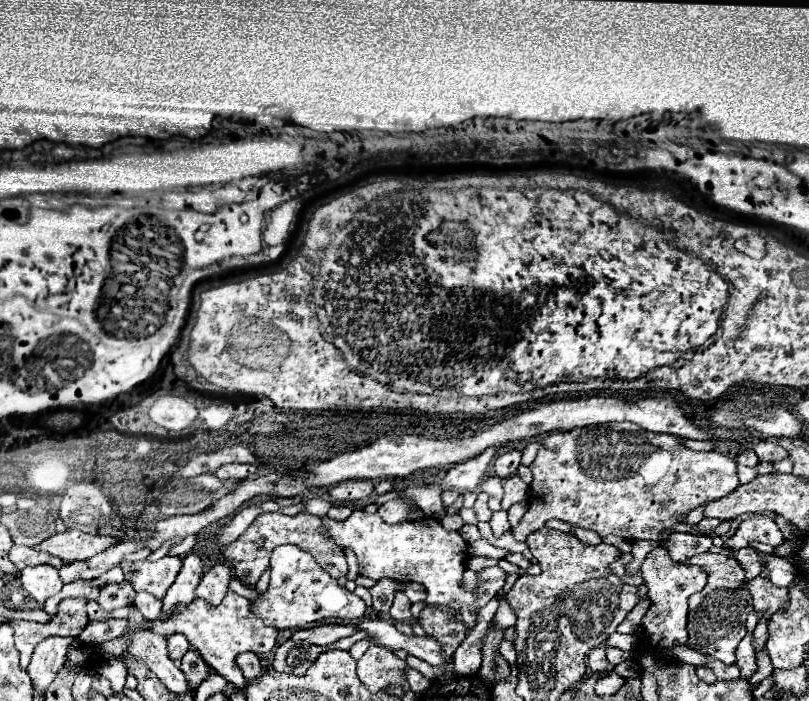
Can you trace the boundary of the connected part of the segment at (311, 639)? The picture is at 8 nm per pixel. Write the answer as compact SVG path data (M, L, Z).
M324 624L324 626L316 626L316 628L308 628L308 630L296 630L290 636L290 640L302 640L302 642L316 644L316 646L328 646L354 632L356 632L354 624Z

